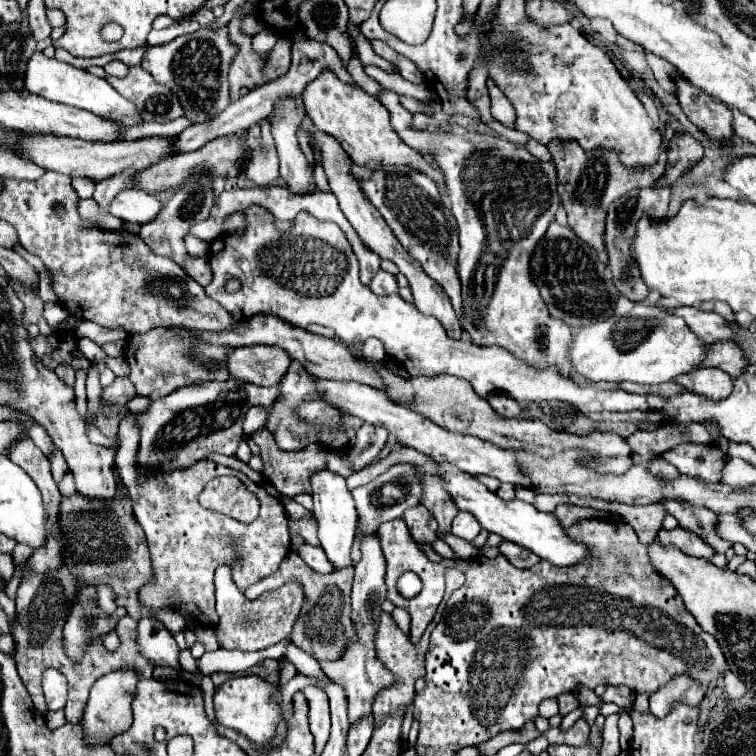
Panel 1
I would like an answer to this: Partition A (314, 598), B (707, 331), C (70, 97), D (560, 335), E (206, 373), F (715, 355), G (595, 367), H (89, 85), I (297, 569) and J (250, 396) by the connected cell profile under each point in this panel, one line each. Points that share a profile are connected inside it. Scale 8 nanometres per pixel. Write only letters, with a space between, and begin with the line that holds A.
A I
B
C H
D
E
F
G
J

